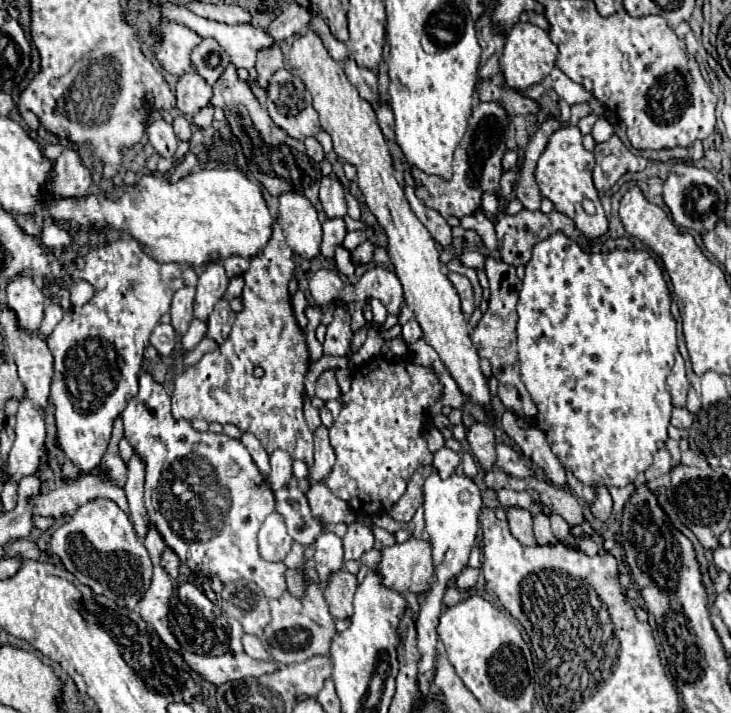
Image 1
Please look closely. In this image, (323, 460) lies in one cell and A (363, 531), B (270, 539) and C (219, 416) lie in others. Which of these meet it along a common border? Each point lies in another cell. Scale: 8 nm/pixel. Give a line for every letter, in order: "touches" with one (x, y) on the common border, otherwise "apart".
A: apart
B: apart
C: touches (313, 449)

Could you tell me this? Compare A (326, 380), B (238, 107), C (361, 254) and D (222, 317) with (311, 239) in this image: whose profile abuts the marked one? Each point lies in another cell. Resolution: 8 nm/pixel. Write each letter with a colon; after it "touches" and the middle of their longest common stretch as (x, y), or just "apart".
A: apart
B: touches (300, 193)
C: apart
D: apart

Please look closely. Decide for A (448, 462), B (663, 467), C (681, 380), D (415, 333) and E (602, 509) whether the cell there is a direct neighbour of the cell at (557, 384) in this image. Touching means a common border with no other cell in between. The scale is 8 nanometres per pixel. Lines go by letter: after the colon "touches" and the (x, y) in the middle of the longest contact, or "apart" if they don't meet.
A: apart
B: touches (652, 460)
C: touches (666, 378)
D: apart
E: touches (600, 484)

